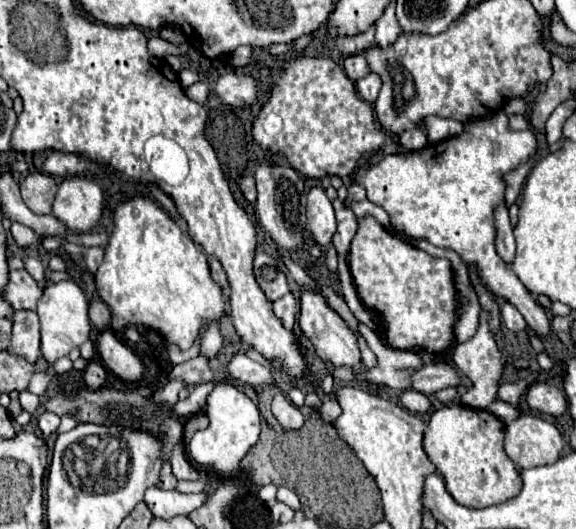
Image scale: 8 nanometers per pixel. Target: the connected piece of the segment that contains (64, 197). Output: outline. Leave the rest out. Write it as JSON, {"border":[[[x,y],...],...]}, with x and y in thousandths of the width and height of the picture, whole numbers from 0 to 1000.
{"border":[[[127,333],[102,348],[102,359],[99,359],[95,382],[92,382],[92,408],[99,416],[106,416],[116,427],[116,435],[151,439],[151,435],[165,431],[168,420],[175,416],[175,401],[179,401],[179,363],[175,363],[172,348],[165,348],[161,340],[155,340],[148,333]]]}

